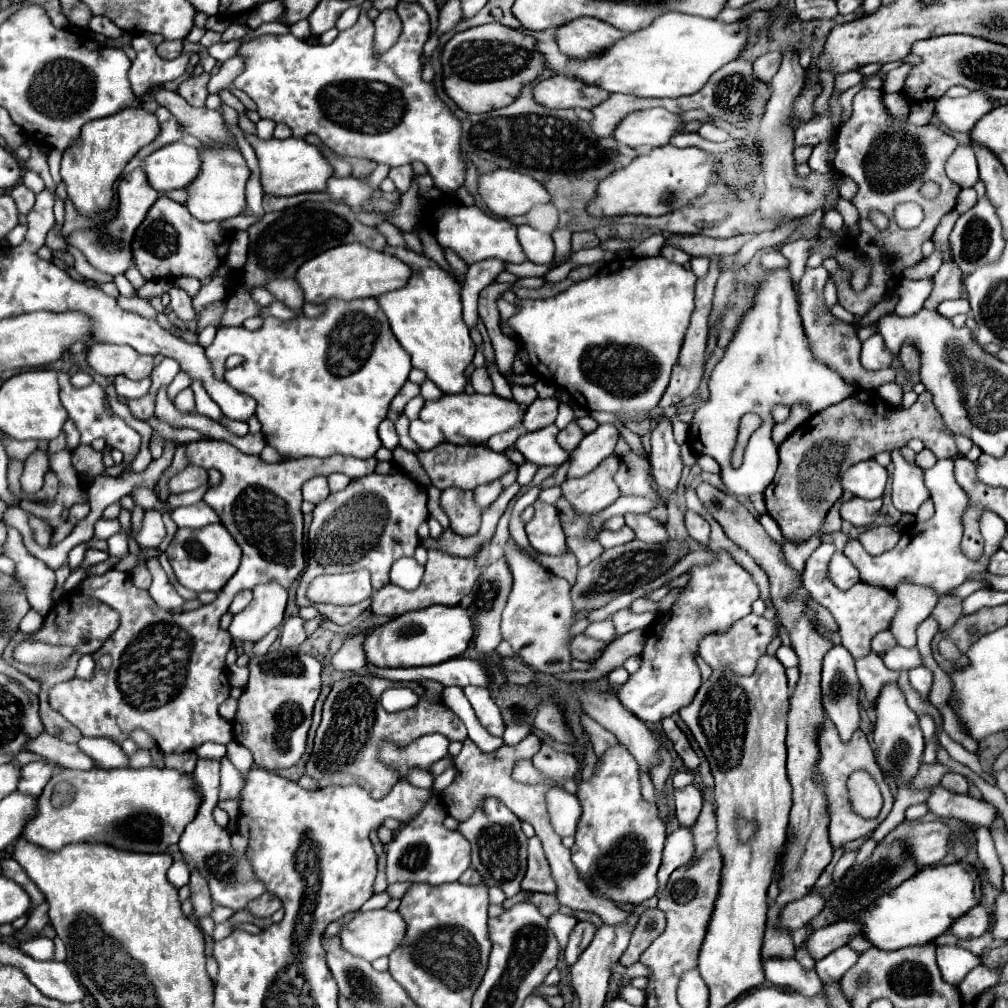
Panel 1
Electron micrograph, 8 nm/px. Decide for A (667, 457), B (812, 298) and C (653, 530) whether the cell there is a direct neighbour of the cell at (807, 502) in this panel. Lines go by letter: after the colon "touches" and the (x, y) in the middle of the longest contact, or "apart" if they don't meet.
A: apart
B: touches (868, 389)
C: apart

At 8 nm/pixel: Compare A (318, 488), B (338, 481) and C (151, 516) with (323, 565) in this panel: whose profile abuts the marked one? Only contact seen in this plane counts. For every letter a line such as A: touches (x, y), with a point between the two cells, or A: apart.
A: touches (323, 500)
B: touches (342, 489)
C: apart

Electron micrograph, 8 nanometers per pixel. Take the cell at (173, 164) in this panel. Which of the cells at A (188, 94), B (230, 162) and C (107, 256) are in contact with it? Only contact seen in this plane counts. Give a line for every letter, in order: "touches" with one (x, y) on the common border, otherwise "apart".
A: apart
B: touches (199, 170)
C: touches (149, 182)

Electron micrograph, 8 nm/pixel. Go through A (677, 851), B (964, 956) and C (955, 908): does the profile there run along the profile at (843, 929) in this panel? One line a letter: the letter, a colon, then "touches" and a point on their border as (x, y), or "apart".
A: apart
B: apart
C: touches (861, 925)

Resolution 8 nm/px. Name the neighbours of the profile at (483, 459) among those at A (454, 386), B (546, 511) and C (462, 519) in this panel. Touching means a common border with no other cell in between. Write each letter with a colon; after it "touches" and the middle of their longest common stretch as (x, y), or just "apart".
A: apart
B: apart
C: touches (459, 487)

